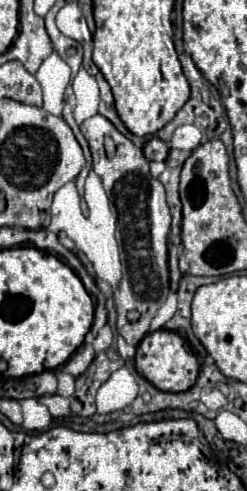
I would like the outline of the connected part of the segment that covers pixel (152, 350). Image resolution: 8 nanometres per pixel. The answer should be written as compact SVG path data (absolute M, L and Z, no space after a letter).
M157 330L149 332L137 346L135 354L135 368L137 372L147 378L157 390L163 392L187 392L193 388L197 374L199 374L199 360L193 352L185 348L185 340L171 330Z

